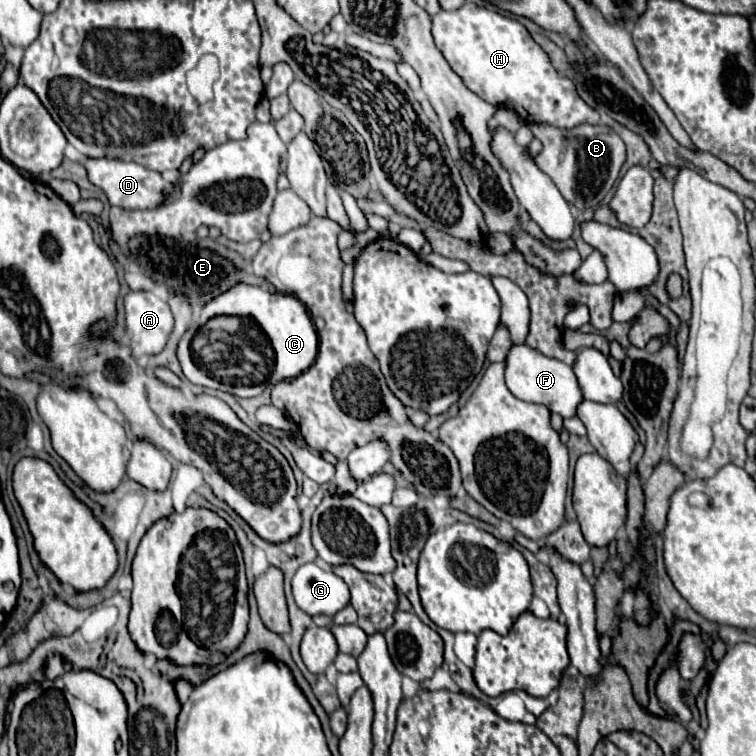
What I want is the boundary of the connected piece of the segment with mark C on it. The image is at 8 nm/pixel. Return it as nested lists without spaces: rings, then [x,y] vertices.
[[[238,284],[230,288],[228,292],[216,296],[210,300],[204,310],[202,310],[202,320],[210,320],[214,316],[240,316],[240,318],[252,318],[256,324],[262,328],[262,332],[268,336],[272,348],[274,348],[274,366],[268,370],[268,386],[296,378],[298,374],[306,372],[310,364],[316,358],[318,352],[318,334],[316,328],[312,326],[312,320],[304,308],[304,304],[288,294],[274,292],[270,294],[266,288],[260,286],[248,286],[248,284]]]

